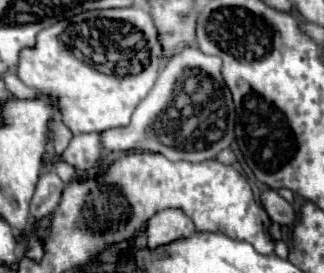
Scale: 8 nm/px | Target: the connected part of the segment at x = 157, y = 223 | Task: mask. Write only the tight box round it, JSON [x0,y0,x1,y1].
[147,208,195,248]

